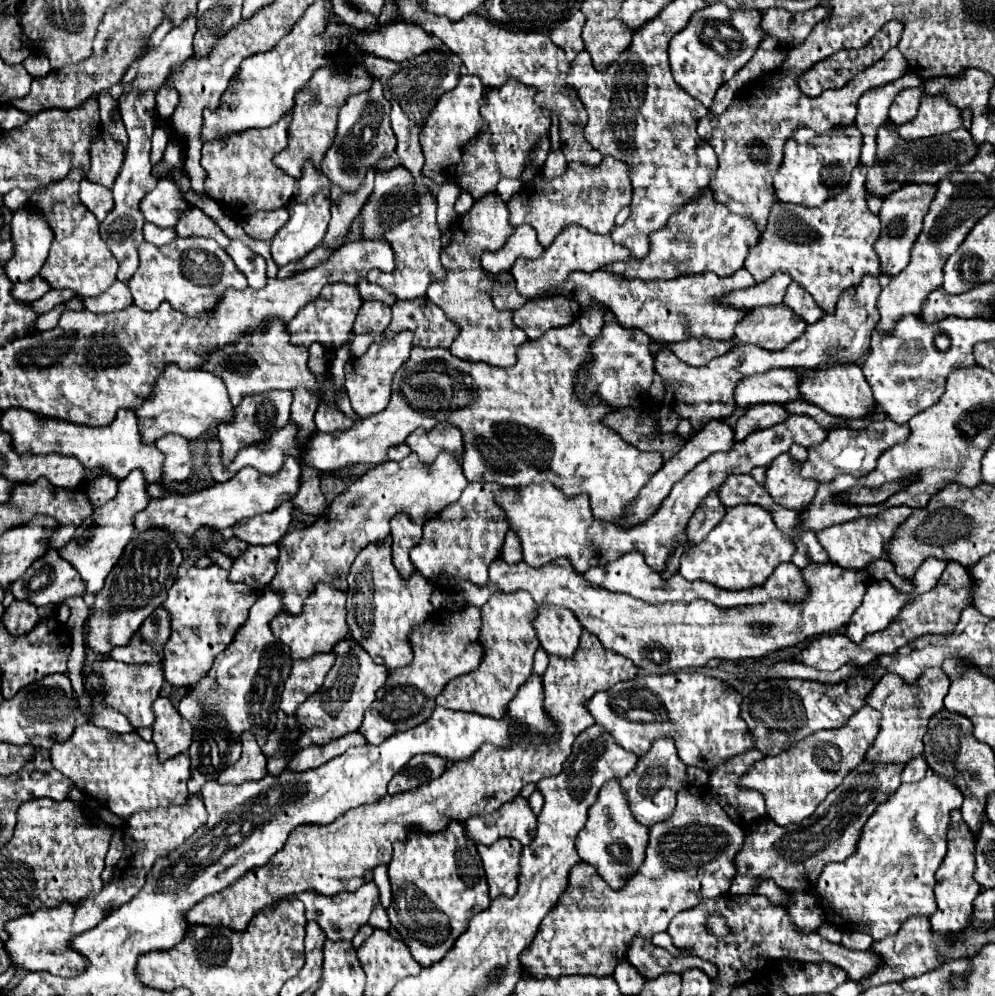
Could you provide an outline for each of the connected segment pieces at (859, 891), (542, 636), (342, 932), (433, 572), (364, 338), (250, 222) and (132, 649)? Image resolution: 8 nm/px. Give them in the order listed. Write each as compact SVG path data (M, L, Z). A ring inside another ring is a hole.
M932 772L920 784L902 784L864 824L856 852L844 862L824 866L816 894L826 920L882 940L896 934L910 916L936 912L934 874L944 860L950 812L960 808L962 800L964 796L954 784L932 776Z
M538 604L532 626L542 648L548 654L560 658L571 658L574 655L578 648L578 636L583 629L576 616L568 612L568 608L554 604Z
M364 884L354 892L338 892L336 896L316 896L316 892L302 892L300 900L306 906L306 918L316 920L330 940L352 940L358 928L368 922L368 916L378 902L378 888L376 884Z
M468 484L460 496L460 500L456 504L450 504L448 508L444 508L438 518L430 520L424 524L424 536L420 540L418 546L412 548L410 552L410 562L414 564L414 568L424 574L430 582L438 584L446 578L456 578L456 580L468 580L476 586L484 586L488 584L488 566L492 564L492 560L496 556L500 556L506 532L510 530L508 520L504 516L504 510L496 506L494 502L494 492L500 490L502 486L498 484Z
M358 334L358 336L354 336L354 340L350 344L352 356L362 356L370 348L370 344L374 344L374 342L376 342L374 334Z
M286 208L280 212L258 212L256 216L244 220L242 228L254 240L272 240L276 230L284 226L284 220L288 220Z
M156 608L140 626L128 646L116 648L112 658L126 664L158 664L162 662L162 648L170 638L172 616L164 608Z

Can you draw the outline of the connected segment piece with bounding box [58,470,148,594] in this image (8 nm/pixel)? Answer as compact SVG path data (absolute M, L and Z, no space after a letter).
M134 470L130 476L126 476L120 482L116 498L112 498L104 506L96 508L94 516L90 516L82 526L78 526L72 540L64 548L58 550L58 554L78 570L80 578L86 584L88 594L96 594L102 590L106 576L110 574L110 570L114 568L118 558L122 556L126 544L132 540L134 514L144 510L146 504L148 504L148 494L146 494L144 474L140 470Z

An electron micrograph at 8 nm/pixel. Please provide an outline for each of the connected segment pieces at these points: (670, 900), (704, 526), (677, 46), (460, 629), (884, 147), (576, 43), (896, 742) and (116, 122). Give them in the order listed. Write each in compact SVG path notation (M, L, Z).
M688 788L680 790L676 794L674 814L668 820L650 826L646 860L642 862L638 872L626 880L622 888L612 890L600 878L598 870L592 864L578 862L570 870L566 892L562 894L554 910L544 918L536 940L532 940L532 944L522 952L520 962L524 972L536 978L560 978L566 974L592 974L600 978L612 974L616 964L624 960L632 936L640 934L644 938L652 938L652 934L664 932L678 912L692 908L702 900L718 898L728 892L728 884L736 874L734 856L740 852L742 842L744 830L728 820L728 814L720 808L720 804L716 804L716 800L708 792L700 790L692 794Z
M712 490L712 492L700 502L700 506L696 508L694 516L692 516L690 522L688 522L688 528L686 528L688 540L694 542L694 544L698 544L698 542L724 518L724 514L726 514L726 508L724 508L724 504L720 502L718 492Z
M710 4L708 8L696 12L690 24L670 40L668 54L676 84L710 110L716 90L724 82L728 82L740 68L744 68L744 64L756 54L764 38L760 20L762 10L730 10L724 4Z
M468 608L460 614L454 612L434 612L428 616L426 622L412 628L408 640L414 652L412 664L406 668L396 668L388 674L388 680L380 692L376 692L376 700L372 708L368 708L362 724L360 734L366 738L368 744L380 744L394 732L414 728L428 720L434 710L434 698L444 690L444 686L462 674L472 672L480 660L484 650L478 644L480 634L480 610Z
M962 110L962 118L964 118L964 126L960 130L944 134L944 136L928 138L928 140L916 140L916 142L904 142L900 140L896 128L882 126L878 132L878 163L867 168L866 190L868 194L886 198L888 194L892 194L896 188L900 188L906 182L936 184L944 178L944 174L950 168L958 168L966 164L968 160L972 160L972 156L978 150L978 146L972 142L972 136L968 132L972 116L968 110Z
M575 10L562 24L552 28L552 32L550 32L552 42L558 44L566 52L568 62L572 62L576 58L576 54L584 50L584 44L582 44L582 38L580 38L584 20L586 18L584 18L582 11Z
M928 668L912 684L904 684L904 680L898 674L888 672L868 696L868 706L882 712L882 720L880 720L880 730L874 744L872 748L868 748L866 760L868 762L908 762L920 756L922 738L928 726L928 720L944 708L944 698L948 694L948 688L950 688L950 680L948 676L944 676L940 668Z
M110 90L100 92L100 118L102 118L102 126L106 132L110 132L116 140L120 140L122 144L126 144L126 132L124 126L120 124L120 116L118 116L118 102L112 98Z

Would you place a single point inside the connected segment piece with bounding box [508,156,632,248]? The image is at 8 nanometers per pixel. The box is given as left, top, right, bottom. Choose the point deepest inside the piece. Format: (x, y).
(591, 197)

